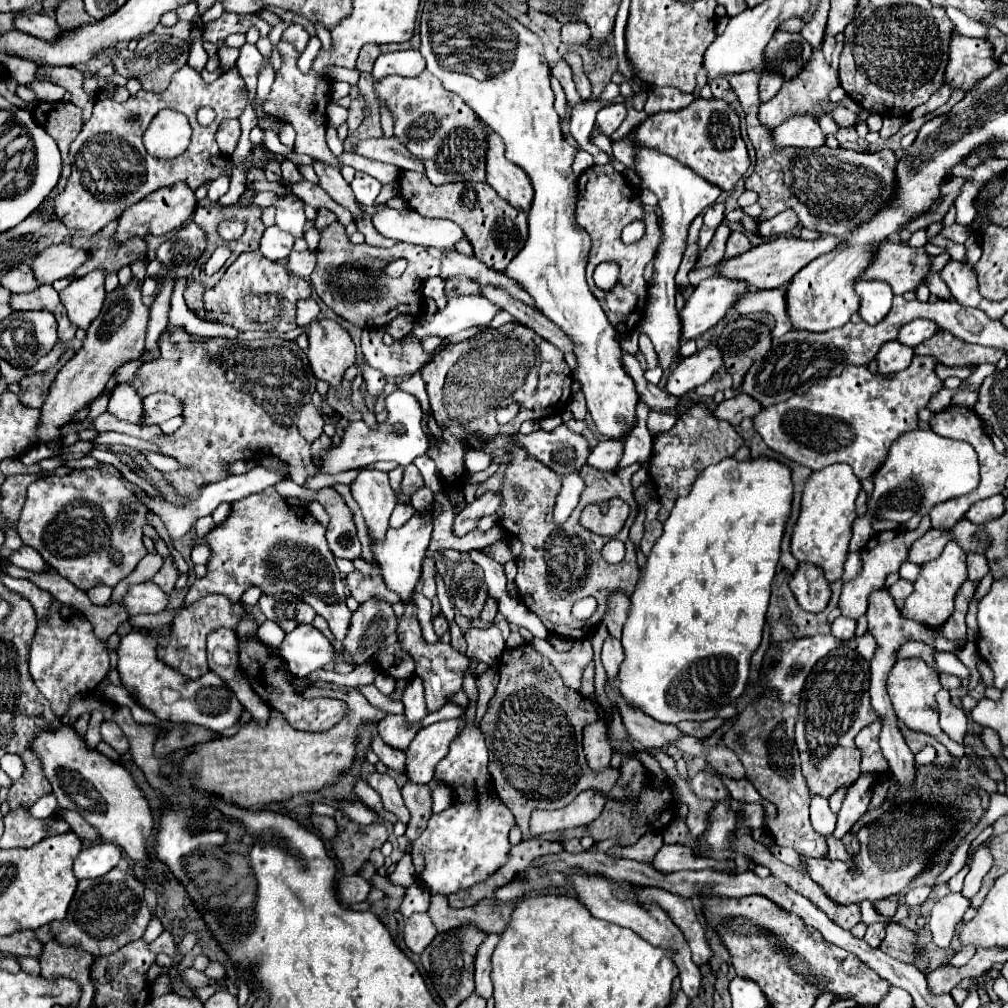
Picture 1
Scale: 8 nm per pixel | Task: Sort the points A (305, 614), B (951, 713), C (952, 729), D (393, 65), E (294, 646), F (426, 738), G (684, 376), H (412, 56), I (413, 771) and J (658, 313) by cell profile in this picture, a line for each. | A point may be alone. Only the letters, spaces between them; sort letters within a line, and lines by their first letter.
A
B C
D H
E
F I
G
J

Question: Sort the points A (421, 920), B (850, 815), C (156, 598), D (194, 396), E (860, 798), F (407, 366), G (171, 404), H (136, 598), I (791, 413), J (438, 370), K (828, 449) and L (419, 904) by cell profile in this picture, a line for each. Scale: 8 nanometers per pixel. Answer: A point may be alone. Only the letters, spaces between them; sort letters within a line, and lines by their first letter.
A
B E
C H
D
F
G
I K
J
L

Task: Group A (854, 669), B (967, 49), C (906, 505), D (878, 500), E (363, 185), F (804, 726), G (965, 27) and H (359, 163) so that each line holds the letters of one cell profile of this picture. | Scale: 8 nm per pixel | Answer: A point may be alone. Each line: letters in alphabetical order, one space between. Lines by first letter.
A F
B
C D
E
G
H

